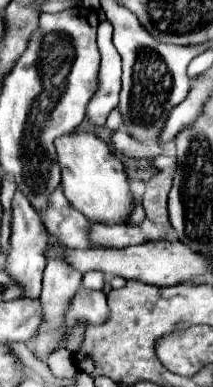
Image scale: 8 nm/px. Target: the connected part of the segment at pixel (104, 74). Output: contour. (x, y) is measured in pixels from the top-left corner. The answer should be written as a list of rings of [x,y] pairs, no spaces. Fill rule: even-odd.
[[[101,22],[97,30],[97,48],[101,54],[101,68],[99,68],[99,88],[89,100],[86,109],[88,120],[98,126],[106,123],[107,116],[119,104],[119,90],[121,90],[121,58],[115,50],[113,42],[113,26],[111,22]]]

